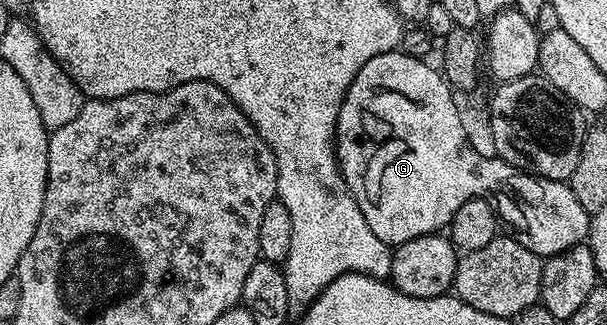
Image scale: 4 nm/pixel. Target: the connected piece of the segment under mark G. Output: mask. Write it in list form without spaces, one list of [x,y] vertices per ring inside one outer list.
[[[403,49],[370,57],[370,61],[362,65],[358,77],[354,77],[340,106],[334,140],[336,161],[340,164],[348,191],[354,201],[358,201],[362,217],[366,217],[366,225],[374,229],[374,237],[389,245],[399,245],[414,237],[435,235],[447,228],[454,213],[458,213],[459,206],[466,201],[501,195],[504,199],[516,199],[517,207],[508,211],[508,227],[512,230],[509,232],[526,245],[530,253],[547,257],[581,246],[588,238],[590,213],[582,209],[571,186],[559,179],[543,179],[519,171],[499,157],[487,159],[479,155],[468,143],[464,119],[456,108],[457,96],[443,74],[430,63],[415,59]]]

